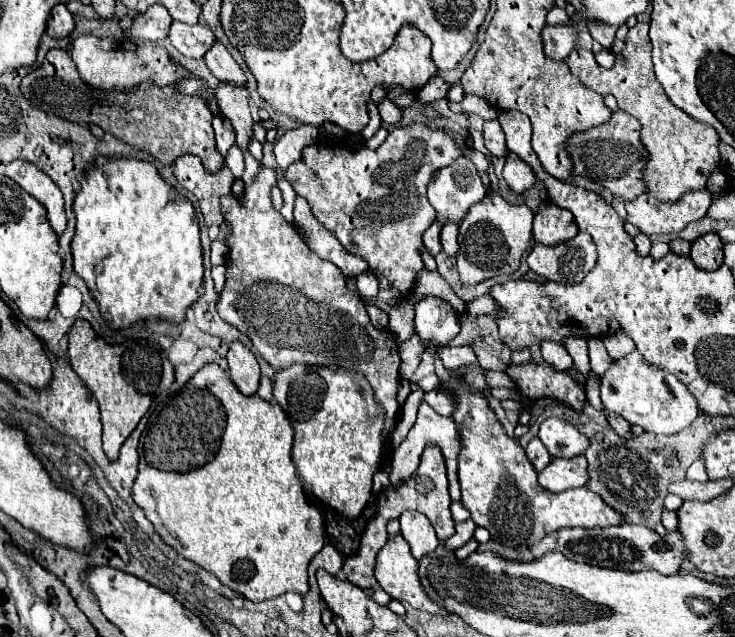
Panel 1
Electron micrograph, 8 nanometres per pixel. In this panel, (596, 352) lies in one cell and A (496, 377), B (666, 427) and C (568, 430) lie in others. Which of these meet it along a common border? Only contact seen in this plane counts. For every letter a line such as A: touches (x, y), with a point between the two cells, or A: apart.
A: apart
B: touches (607, 369)
C: apart

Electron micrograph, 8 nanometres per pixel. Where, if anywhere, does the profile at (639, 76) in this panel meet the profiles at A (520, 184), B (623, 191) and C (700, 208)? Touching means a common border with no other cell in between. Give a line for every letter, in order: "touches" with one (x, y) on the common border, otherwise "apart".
A: apart
B: touches (642, 141)
C: touches (670, 200)

